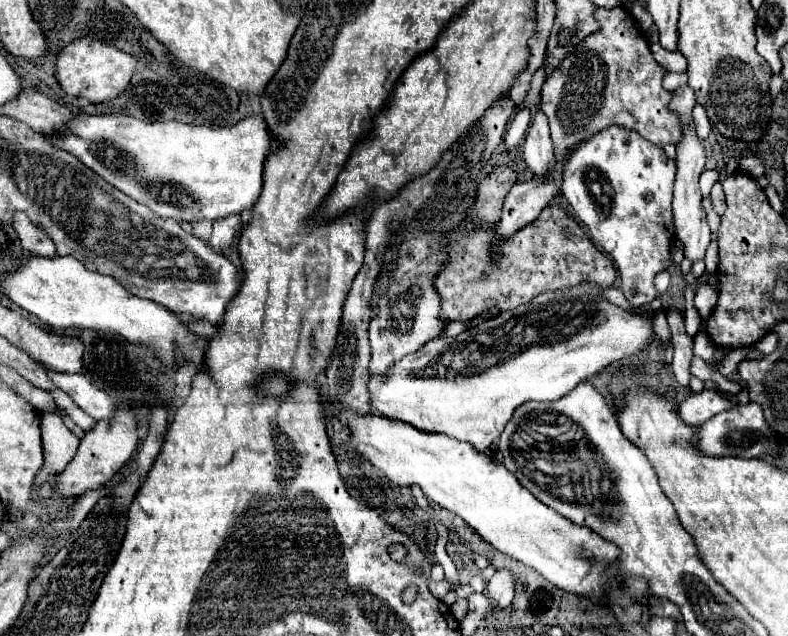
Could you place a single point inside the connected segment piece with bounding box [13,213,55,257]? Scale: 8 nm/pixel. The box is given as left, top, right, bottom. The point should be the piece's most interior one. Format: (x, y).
(35, 242)

